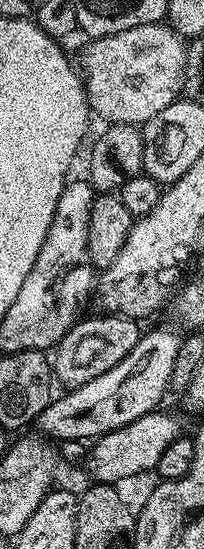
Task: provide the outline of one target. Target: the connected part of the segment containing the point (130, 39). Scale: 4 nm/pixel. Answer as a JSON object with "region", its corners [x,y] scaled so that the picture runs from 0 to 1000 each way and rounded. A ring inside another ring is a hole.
{"region":[[[809,38],[686,44],[667,51],[627,51],[627,58],[569,58],[549,66],[456,71],[402,113],[392,111],[456,206],[475,213],[485,208],[490,213],[525,215],[515,220],[539,226],[691,231],[868,184],[897,169],[892,148],[912,142],[912,77],[917,71]]]}

